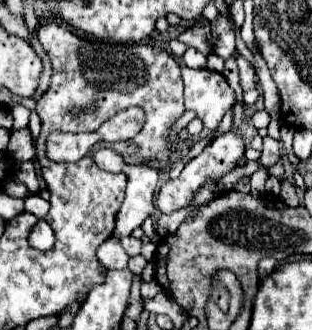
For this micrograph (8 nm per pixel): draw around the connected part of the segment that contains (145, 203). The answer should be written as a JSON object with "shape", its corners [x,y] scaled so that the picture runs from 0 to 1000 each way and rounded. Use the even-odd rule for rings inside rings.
{"shape":[[[468,497],[404,503],[410,533],[410,570],[391,630],[372,648],[372,691],[365,721],[410,715],[429,691],[455,685],[462,661],[474,661],[494,636],[494,576],[506,558],[506,521],[500,509]]]}

